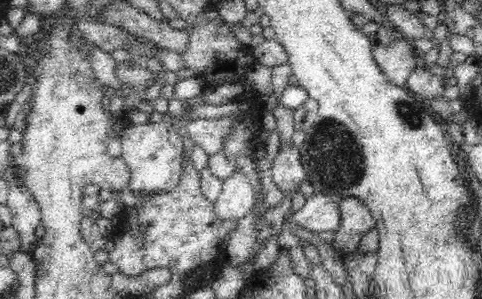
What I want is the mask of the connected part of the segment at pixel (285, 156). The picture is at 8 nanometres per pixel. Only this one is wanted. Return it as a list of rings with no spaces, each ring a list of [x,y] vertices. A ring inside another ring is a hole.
[[[292,140],[281,141],[278,154],[272,161],[271,178],[283,191],[297,191],[299,183],[307,175],[300,161],[300,150],[294,146]]]

